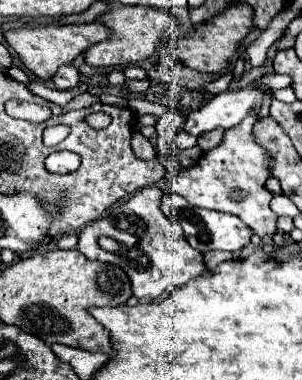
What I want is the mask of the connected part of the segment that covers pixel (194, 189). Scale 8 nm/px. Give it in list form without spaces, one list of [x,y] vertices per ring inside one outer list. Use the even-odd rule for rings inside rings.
[[[249,113],[249,117],[241,121],[241,125],[227,129],[223,135],[223,141],[211,151],[203,153],[195,167],[185,169],[170,177],[168,189],[170,192],[179,193],[181,197],[185,197],[195,207],[205,207],[205,209],[237,215],[259,237],[271,237],[277,231],[275,227],[277,215],[269,207],[273,193],[267,191],[265,187],[265,181],[271,175],[269,173],[271,153],[255,141],[253,137],[255,121],[257,117]]]

